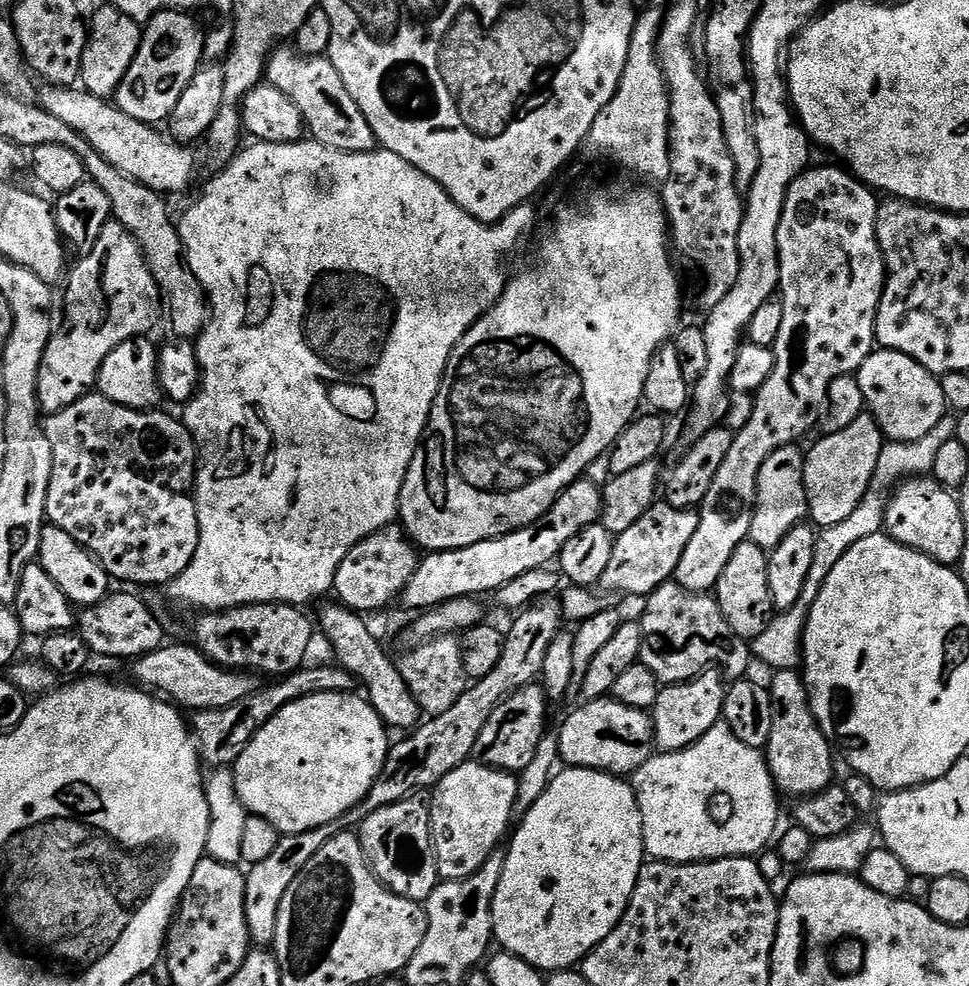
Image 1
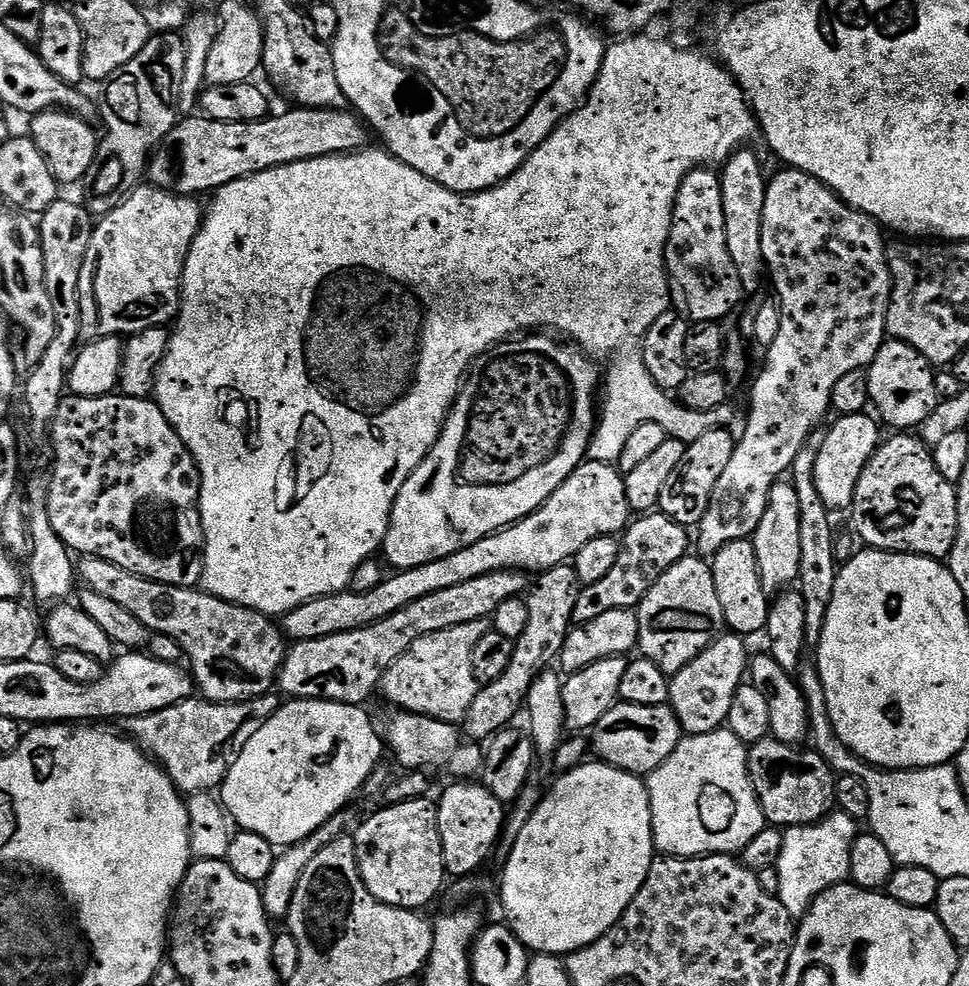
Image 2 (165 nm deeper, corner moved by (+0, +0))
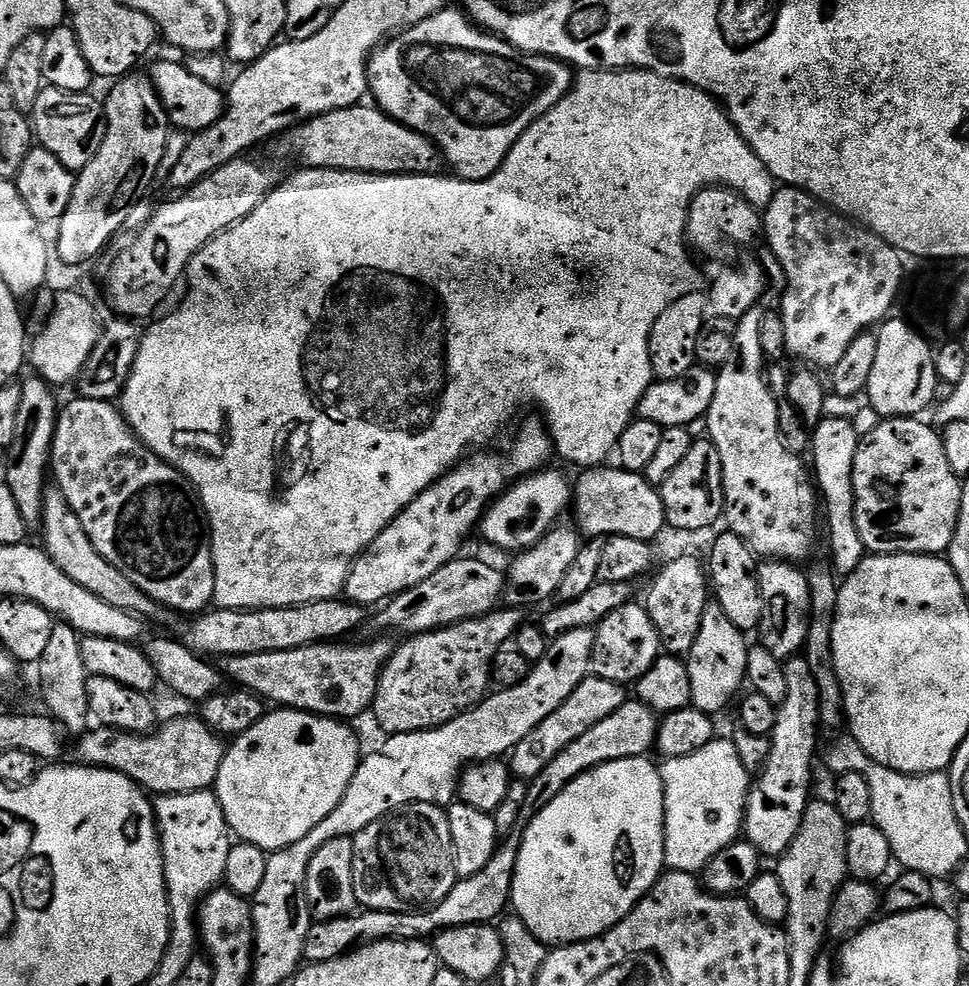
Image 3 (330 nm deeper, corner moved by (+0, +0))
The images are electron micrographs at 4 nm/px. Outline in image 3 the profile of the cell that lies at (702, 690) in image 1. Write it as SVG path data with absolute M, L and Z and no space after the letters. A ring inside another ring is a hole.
M709 602L702 614L702 626L694 646L686 653L686 663L690 674L691 707L709 714L717 714L732 699L737 699L736 691L745 687L748 671L746 662L750 658L750 644L747 644L745 633L740 631L722 610L722 606Z

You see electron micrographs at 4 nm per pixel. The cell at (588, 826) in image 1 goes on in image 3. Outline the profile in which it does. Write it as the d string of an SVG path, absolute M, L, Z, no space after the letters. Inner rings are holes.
M639 756L638 758L626 758L625 760L619 760L618 762L610 762L609 764L603 764L598 766L594 770L584 772L578 778L574 778L574 782L570 782L562 790L562 794L558 794L558 798L554 798L554 802L550 802L544 807L543 810L533 820L527 821L526 827L523 829L520 838L520 853L518 854L518 862L516 863L516 869L514 870L514 882L512 883L512 899L510 901L511 907L514 909L515 915L519 916L521 922L533 932L536 937L539 938L545 946L559 946L562 944L573 944L579 940L589 940L595 936L600 936L606 930L610 930L615 926L622 918L626 918L626 914L630 914L630 910L636 905L641 898L644 897L650 889L656 885L657 880L660 879L662 873L665 871L664 867L664 783L660 777L660 769L654 763L651 764L651 759Z

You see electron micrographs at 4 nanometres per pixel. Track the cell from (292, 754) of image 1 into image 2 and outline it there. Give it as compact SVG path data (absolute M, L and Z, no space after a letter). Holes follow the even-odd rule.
M289 699L287 702L281 703L277 712L267 722L260 725L258 734L254 734L254 738L250 738L250 742L246 742L246 746L242 746L242 754L238 754L234 766L230 766L223 785L219 789L218 796L222 801L223 809L234 821L235 827L245 832L262 834L262 838L266 838L266 842L270 842L273 848L283 850L292 844L302 842L310 834L314 834L314 830L321 828L331 816L341 815L345 811L344 807L355 798L356 791L359 788L363 789L372 773L381 767L380 755L386 752L386 744L381 733L380 736L376 733L371 718L363 712L364 710L358 704L340 704L338 701L320 699Z

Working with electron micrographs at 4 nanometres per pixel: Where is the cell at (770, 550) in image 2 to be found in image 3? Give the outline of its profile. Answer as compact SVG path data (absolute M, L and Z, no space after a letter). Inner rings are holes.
M765 559L757 567L756 577L762 594L762 618L758 629L759 647L770 650L781 662L803 653L810 626L810 586L803 567L786 560Z

